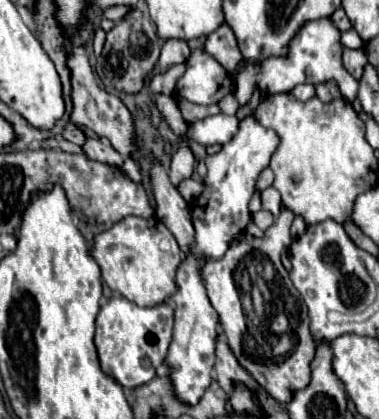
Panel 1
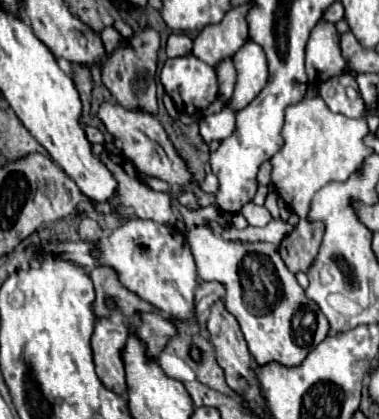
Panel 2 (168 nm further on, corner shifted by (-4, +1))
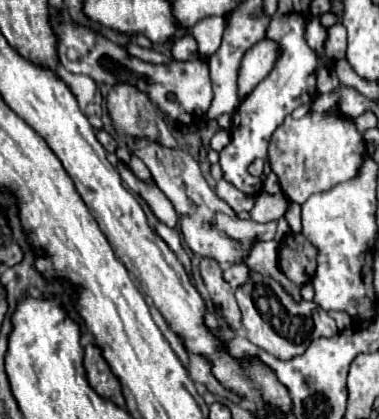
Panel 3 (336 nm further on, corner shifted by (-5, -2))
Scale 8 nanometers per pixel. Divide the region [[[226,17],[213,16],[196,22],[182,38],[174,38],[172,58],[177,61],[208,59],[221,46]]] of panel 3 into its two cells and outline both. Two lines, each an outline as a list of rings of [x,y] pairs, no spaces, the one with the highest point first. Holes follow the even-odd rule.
[[[213,16],[196,22],[189,33],[198,44],[198,55],[206,60],[221,46],[223,32],[226,26],[226,17]]]
[[[189,32],[182,38],[174,38],[172,43],[172,58],[177,61],[188,61],[200,59],[198,55],[198,44]]]

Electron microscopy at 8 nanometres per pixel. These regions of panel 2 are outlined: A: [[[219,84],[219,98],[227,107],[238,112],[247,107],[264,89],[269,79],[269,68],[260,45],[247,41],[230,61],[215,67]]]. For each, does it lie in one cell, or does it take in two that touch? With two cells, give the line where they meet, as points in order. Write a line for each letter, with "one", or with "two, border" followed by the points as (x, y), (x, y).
A: two, border (230, 60), (236, 71), (236, 79), (228, 102)

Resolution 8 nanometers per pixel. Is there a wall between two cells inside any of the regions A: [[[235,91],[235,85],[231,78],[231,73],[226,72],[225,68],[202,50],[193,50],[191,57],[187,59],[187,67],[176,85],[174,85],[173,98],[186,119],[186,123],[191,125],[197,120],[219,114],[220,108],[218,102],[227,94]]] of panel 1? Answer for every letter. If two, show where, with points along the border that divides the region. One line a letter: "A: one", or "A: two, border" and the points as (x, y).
A: two, border (175, 99), (182, 98), (198, 104), (217, 103)

